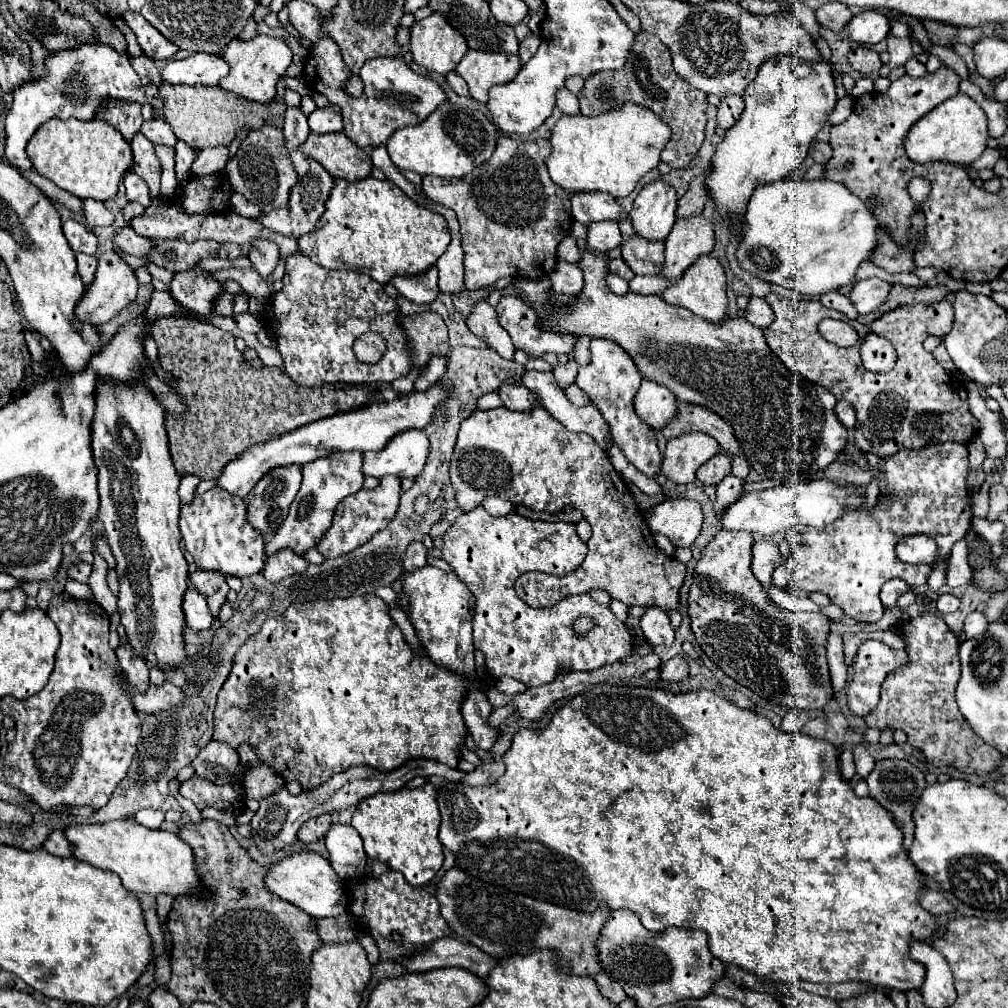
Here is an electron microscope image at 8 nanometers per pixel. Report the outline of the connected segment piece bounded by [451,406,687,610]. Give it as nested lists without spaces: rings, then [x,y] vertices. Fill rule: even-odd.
[[[535,406],[525,412],[511,412],[507,408],[495,410],[475,410],[469,418],[463,420],[455,452],[451,458],[451,484],[455,488],[457,504],[463,512],[479,506],[487,496],[499,496],[513,504],[523,504],[533,508],[535,512],[563,512],[567,506],[575,508],[583,514],[589,524],[595,524],[593,536],[587,542],[587,558],[585,562],[567,576],[551,576],[551,574],[523,574],[515,582],[517,596],[533,606],[543,608],[557,604],[559,600],[571,594],[591,592],[595,588],[605,590],[611,598],[625,602],[627,606],[659,606],[663,610],[679,608],[679,588],[683,586],[687,568],[677,558],[665,556],[653,540],[645,518],[635,504],[633,494],[625,486],[623,478],[615,472],[609,456],[589,434],[571,434],[567,432],[553,416],[543,412],[543,408]]]

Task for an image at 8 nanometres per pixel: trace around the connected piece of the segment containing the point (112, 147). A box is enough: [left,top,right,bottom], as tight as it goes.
[27,118,133,200]

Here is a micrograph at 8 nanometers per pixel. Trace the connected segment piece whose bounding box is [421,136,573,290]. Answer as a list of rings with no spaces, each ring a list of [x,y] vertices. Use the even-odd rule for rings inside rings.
[[[499,136],[497,148],[481,168],[475,168],[471,176],[459,180],[447,180],[439,176],[423,176],[423,194],[437,204],[451,208],[461,224],[461,248],[465,252],[465,288],[487,288],[499,278],[547,278],[557,264],[557,246],[569,236],[573,216],[567,192],[551,182],[547,170],[547,158],[551,156],[551,144],[545,138],[517,140],[511,136]]]

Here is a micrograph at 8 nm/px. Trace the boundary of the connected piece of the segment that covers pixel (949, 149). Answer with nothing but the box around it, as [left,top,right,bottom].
[905,92,989,164]

